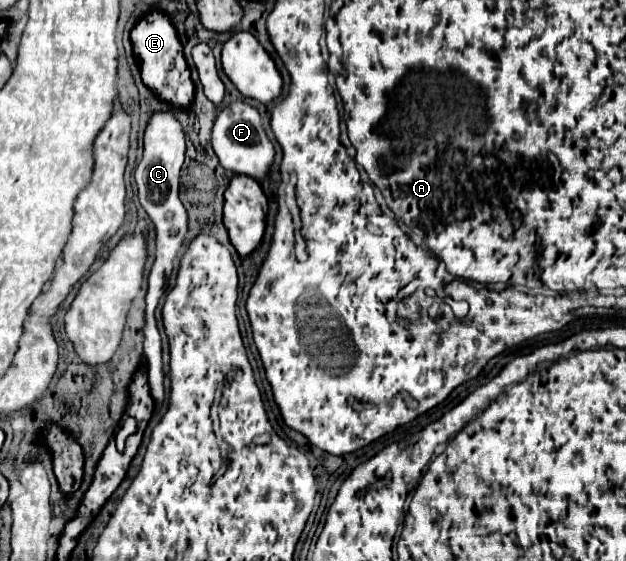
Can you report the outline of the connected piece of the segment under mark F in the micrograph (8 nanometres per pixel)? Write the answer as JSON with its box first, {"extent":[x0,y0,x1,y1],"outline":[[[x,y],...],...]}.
{"extent":[212,101,274,179],"outline":[[[234,101],[220,109],[212,127],[212,147],[224,169],[254,179],[266,177],[270,171],[270,163],[274,159],[274,147],[262,129],[258,111],[244,101]]]}

